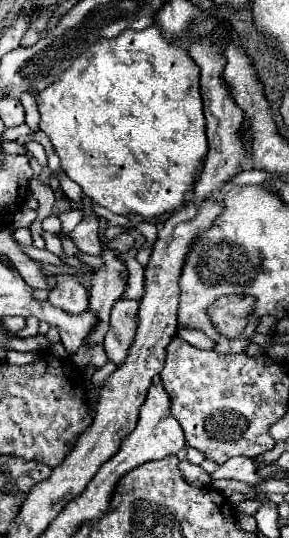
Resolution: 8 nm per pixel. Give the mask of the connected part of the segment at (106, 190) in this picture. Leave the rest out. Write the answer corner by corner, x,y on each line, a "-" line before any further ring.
150,26
146,30
124,30
120,36
112,40
100,40
94,44
86,54
78,56
74,64
62,74
58,82
54,82
50,88
40,92
40,130
46,132
50,138
56,154
60,156
62,170
68,174
70,180
74,180
84,196
88,196
92,202
112,210
114,214
140,214
146,222
158,222
160,216
180,208
184,204
184,196
194,188
206,152
208,152
208,138
206,138
206,122
204,122
204,110
202,110
202,98
200,98
200,68
194,64
194,60
188,56
188,52
172,40
166,40
162,36
162,30
158,26

